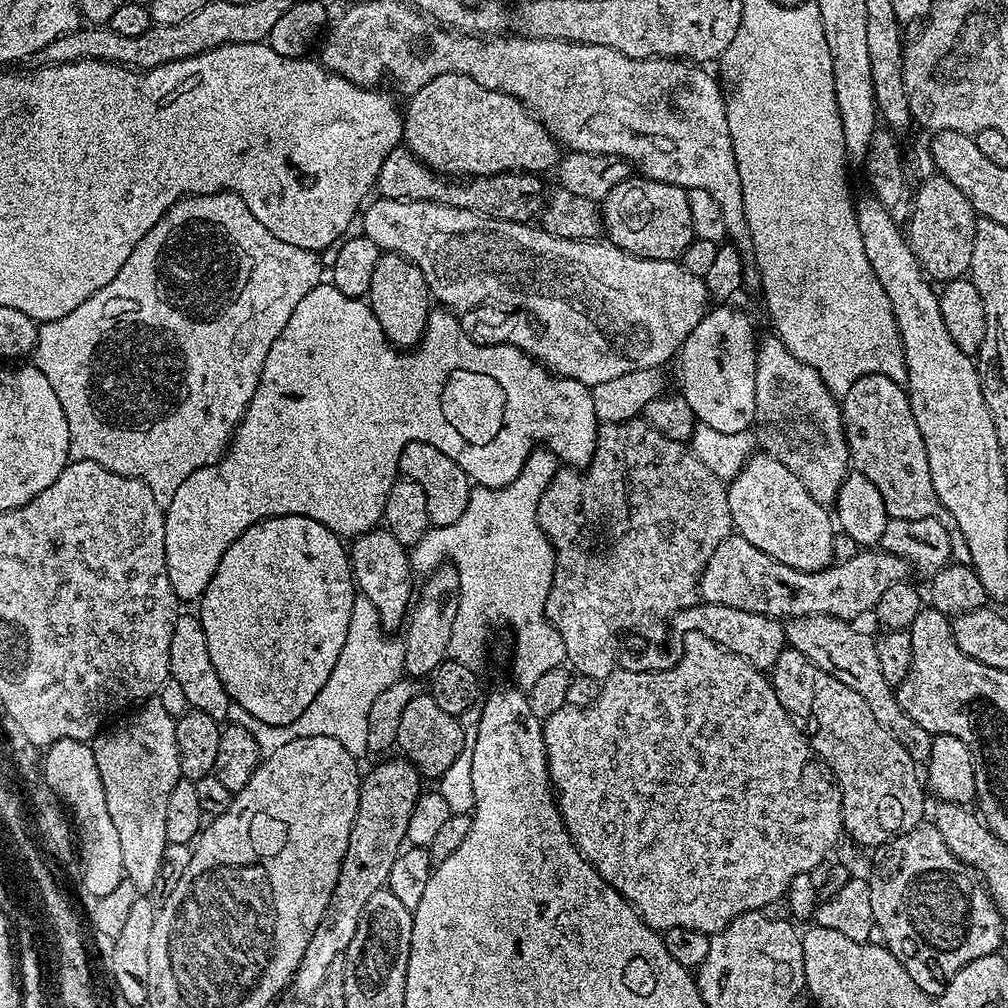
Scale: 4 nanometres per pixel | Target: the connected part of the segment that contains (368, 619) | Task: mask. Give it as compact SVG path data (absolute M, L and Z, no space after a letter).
M357 595L354 610L350 610L350 630L346 630L346 642L342 646L342 654L338 654L338 663L334 665L334 670L330 670L330 678L326 682L326 686L322 686L322 690L318 690L318 698L314 698L314 702L310 702L310 706L306 706L306 710L298 719L289 724L269 726L262 723L258 718L246 714L246 710L242 710L242 706L229 703L228 720L242 726L242 730L250 730L250 734L254 734L254 738L258 742L261 753L264 754L278 750L278 746L286 746L286 742L294 742L294 738L329 736L342 742L342 746L346 746L346 750L352 756L363 757L362 754L365 755L368 752L370 706L374 706L374 698L378 698L378 694L382 694L382 690L386 690L386 686L390 686L396 681L402 672L401 657L399 655L392 656L392 644L387 639L391 640L380 624L378 612L374 610L374 605L364 596Z

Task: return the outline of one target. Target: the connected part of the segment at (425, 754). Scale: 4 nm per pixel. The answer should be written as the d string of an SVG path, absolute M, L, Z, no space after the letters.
M418 694L410 698L402 719L398 721L395 747L404 751L401 752L403 759L413 764L425 781L439 781L440 776L450 770L458 754L466 751L466 736L464 740L464 728L460 723L457 717L441 710L430 694Z

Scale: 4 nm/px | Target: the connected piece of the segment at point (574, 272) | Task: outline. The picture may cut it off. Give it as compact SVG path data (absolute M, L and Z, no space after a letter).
M383 198L374 200L362 212L363 235L373 240L384 252L396 252L416 266L422 272L422 278L426 278L429 297L435 303L437 300L440 303L437 305L441 309L457 317L461 329L475 334L474 339L478 344L511 344L513 348L519 348L521 352L531 356L535 363L543 366L547 371L549 368L552 374L565 380L577 380L593 386L621 377L622 374L629 374L631 371L659 369L661 367L659 364L666 363L672 355L673 359L683 349L686 338L692 333L694 326L698 326L698 322L704 317L710 304L708 289L705 288L703 279L694 274L686 274L681 264L675 260L638 258L631 256L623 248L616 248L607 242L558 238L551 232L545 232L543 227L531 228L533 225L528 222L495 220L493 216L482 216L471 208L455 208L434 200L385 200Z

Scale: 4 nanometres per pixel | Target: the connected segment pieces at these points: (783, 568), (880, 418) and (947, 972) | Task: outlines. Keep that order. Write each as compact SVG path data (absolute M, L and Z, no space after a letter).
M733 534L710 554L700 573L698 596L706 604L764 613L771 618L828 615L852 622L867 608L875 609L886 586L907 581L908 572L910 566L905 560L883 550L860 550L854 558L833 563L820 572L803 572L762 554L758 546L750 546L746 538Z
M866 374L844 392L842 419L851 467L878 486L878 494L882 494L889 517L893 520L940 520L950 538L952 560L970 565L970 550L966 547L966 538L962 538L962 530L958 530L958 522L954 522L950 510L946 510L938 494L934 494L926 446L922 434L918 434L918 422L914 422L907 391L882 374Z
M917 826L909 832L899 833L875 849L871 853L872 873L867 873L866 879L870 890L872 923L878 936L880 932L879 939L883 947L894 954L894 958L898 958L906 974L910 974L910 978L927 996L939 998L948 980L954 978L954 974L958 974L966 962L1001 951L1001 918L987 891L979 890L972 896L964 881L962 865L954 858L954 854L950 854L946 842L942 842L942 834L938 834L935 826L924 827Z

